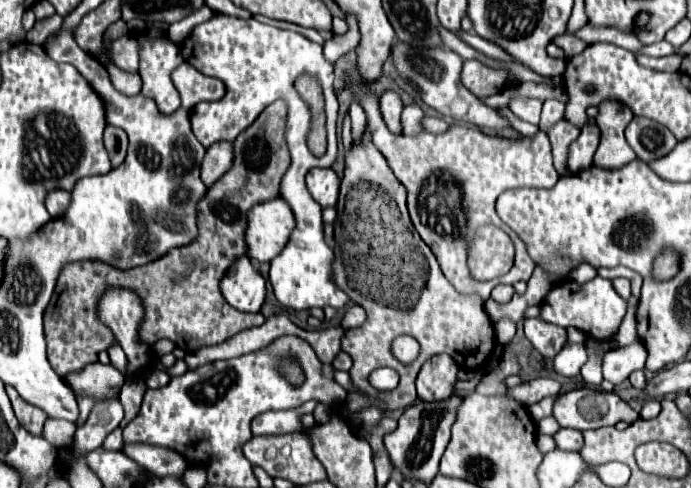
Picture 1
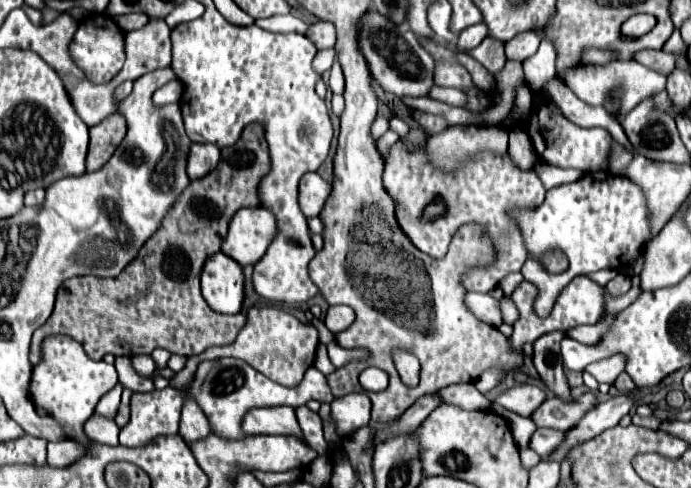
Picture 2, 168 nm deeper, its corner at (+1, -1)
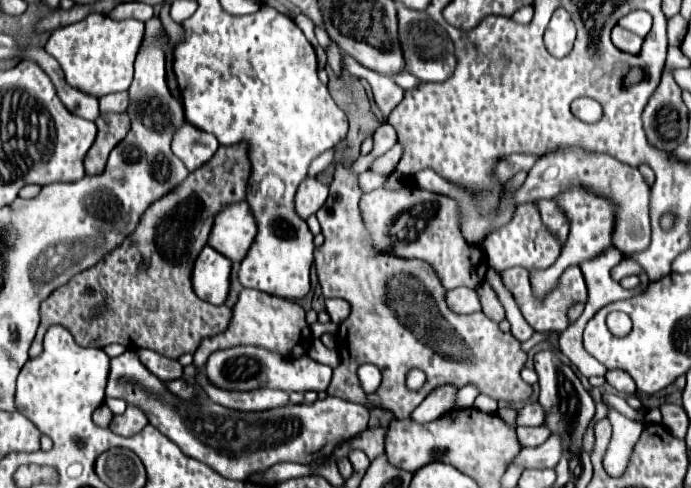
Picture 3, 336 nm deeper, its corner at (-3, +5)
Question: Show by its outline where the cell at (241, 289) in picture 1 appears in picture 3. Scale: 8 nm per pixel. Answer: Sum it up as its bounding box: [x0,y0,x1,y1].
[193,245,231,305]

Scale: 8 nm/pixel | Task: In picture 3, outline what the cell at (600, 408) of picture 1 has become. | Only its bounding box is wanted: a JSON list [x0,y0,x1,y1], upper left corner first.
[517,403,545,425]

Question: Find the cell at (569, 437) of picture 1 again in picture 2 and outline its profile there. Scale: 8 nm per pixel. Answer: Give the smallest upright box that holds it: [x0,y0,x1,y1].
[529,429,565,457]

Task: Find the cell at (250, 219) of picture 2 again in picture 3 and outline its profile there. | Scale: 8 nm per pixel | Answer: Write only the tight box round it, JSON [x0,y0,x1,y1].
[209,203,257,261]

